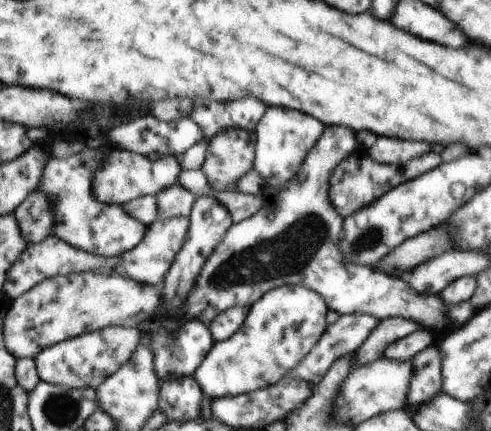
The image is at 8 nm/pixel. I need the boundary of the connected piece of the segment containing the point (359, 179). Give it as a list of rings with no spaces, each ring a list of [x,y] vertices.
[[[358,146],[358,152],[354,150],[332,171],[329,182],[329,199],[332,206],[339,212],[342,218],[353,215],[368,204],[374,203],[377,198],[383,196],[388,189],[394,188],[403,182],[415,179],[421,174],[431,171],[432,168],[440,166],[438,154],[426,154],[422,158],[414,158],[410,162],[400,164],[384,164],[372,160],[366,148]]]

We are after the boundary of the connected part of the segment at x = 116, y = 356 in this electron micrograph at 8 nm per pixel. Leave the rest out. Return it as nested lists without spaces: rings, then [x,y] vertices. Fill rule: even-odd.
[[[112,325],[59,342],[36,355],[35,363],[42,381],[71,389],[98,388],[123,364],[130,362],[142,338],[136,327]]]

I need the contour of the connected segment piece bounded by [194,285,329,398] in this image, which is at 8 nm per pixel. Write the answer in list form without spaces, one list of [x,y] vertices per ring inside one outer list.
[[[288,285],[272,289],[256,302],[256,308],[248,310],[244,326],[234,336],[212,345],[202,364],[195,370],[194,378],[204,394],[212,398],[241,395],[276,384],[316,346],[328,325],[328,311],[322,296],[306,287]]]

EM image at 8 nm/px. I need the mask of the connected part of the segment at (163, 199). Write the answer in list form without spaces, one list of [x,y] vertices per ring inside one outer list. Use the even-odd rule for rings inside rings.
[[[172,183],[155,196],[157,200],[157,218],[189,217],[195,194],[183,188],[180,183]]]

